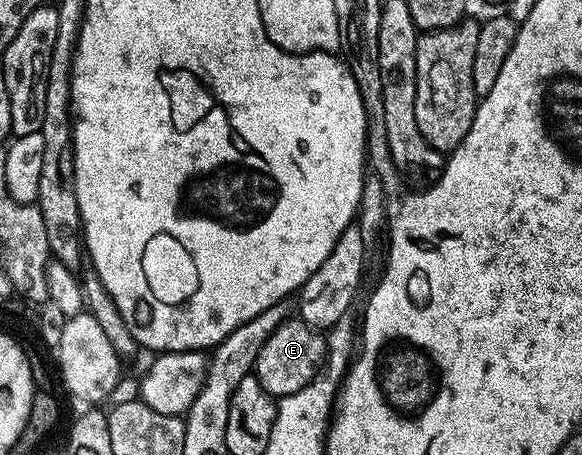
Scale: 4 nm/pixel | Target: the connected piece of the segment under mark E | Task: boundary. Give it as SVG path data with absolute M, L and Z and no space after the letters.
M294 316L270 334L264 348L260 348L260 356L256 356L252 374L271 396L279 399L286 394L300 392L300 388L315 378L324 366L327 353L327 335L301 317Z

